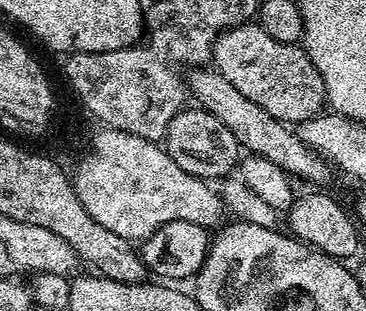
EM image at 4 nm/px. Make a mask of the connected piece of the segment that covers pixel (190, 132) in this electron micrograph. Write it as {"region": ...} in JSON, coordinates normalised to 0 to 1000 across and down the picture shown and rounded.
{"region":[[[555,347],[525,350],[492,354],[486,373],[475,373],[475,386],[464,392],[454,434],[454,486],[478,527],[530,569],[560,579],[626,569],[661,508],[656,453],[639,437],[639,424],[628,424],[628,412],[617,412],[617,399],[607,399],[607,386],[596,386],[596,373]]]}

